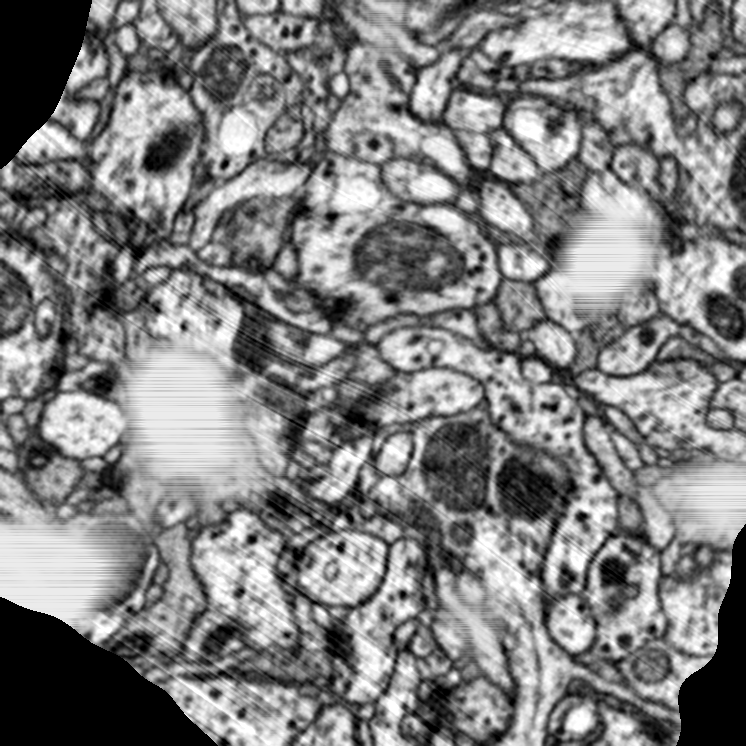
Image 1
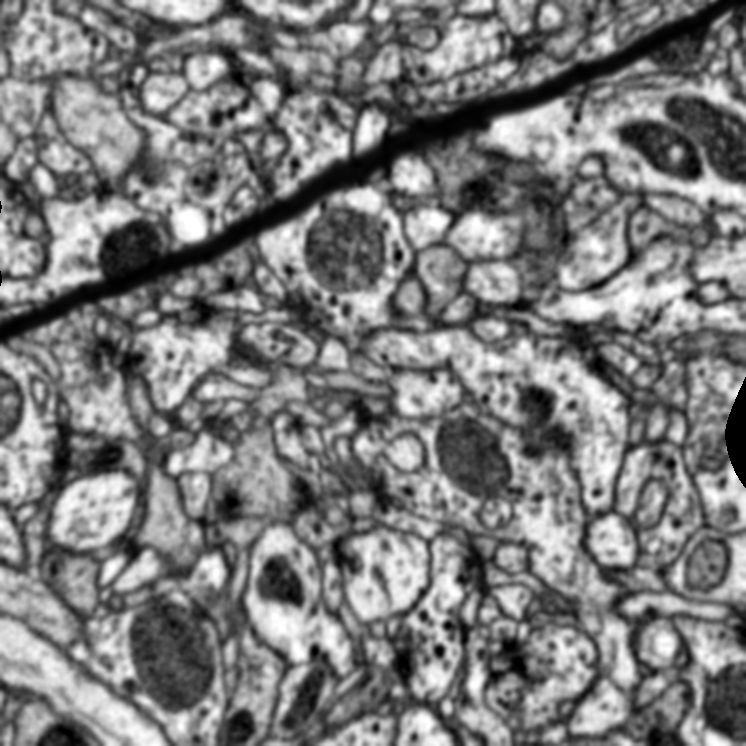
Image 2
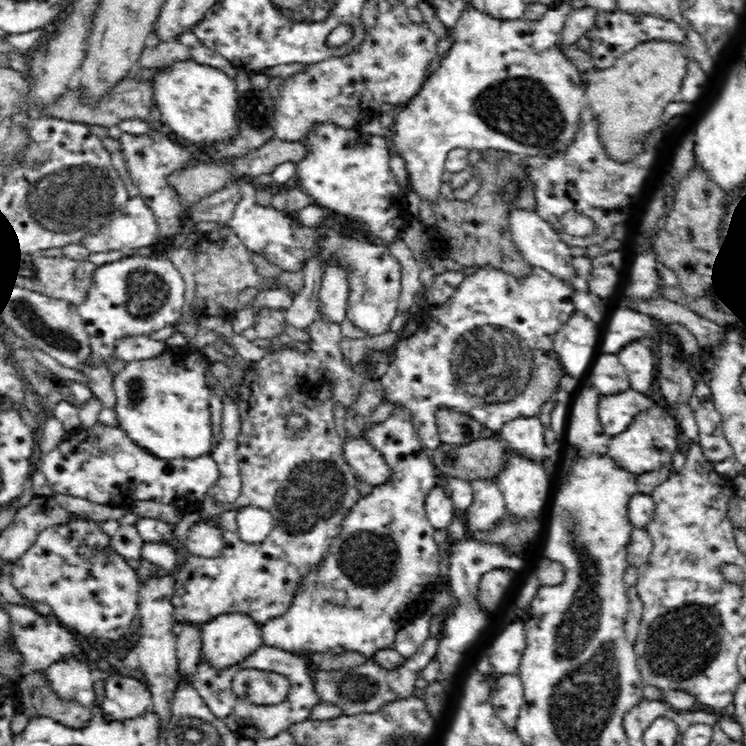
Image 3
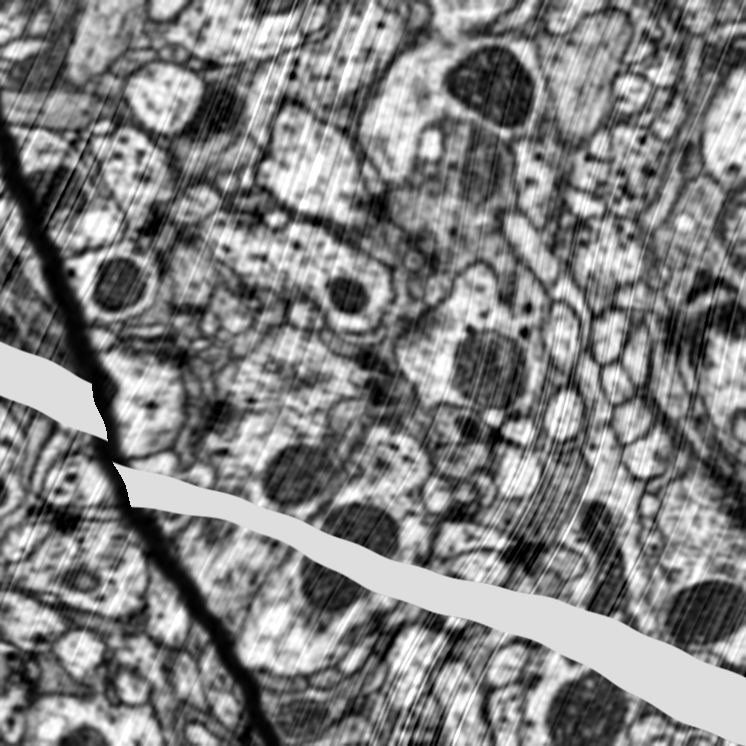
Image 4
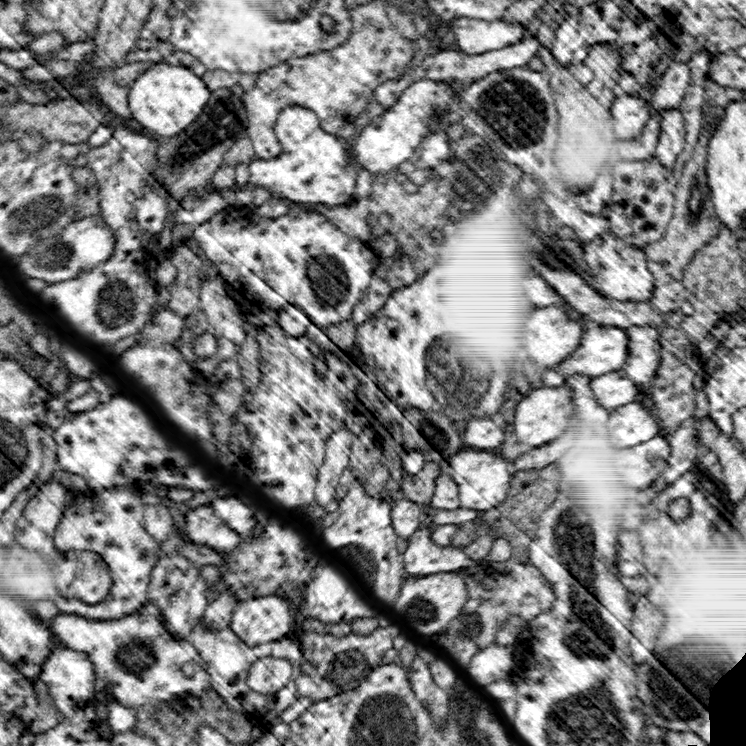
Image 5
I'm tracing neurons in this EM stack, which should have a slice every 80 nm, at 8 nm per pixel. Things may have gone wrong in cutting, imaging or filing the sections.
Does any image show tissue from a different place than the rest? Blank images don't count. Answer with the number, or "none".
none

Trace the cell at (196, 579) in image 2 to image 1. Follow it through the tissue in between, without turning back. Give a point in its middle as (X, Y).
(176, 508)

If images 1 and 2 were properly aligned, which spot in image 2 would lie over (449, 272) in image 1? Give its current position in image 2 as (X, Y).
(372, 260)

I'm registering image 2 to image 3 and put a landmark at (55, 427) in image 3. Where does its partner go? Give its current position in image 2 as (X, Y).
(395, 691)

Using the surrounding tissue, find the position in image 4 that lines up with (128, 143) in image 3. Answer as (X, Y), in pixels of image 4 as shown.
(107, 146)

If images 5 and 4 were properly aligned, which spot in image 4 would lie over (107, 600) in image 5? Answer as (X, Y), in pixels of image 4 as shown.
(103, 595)

